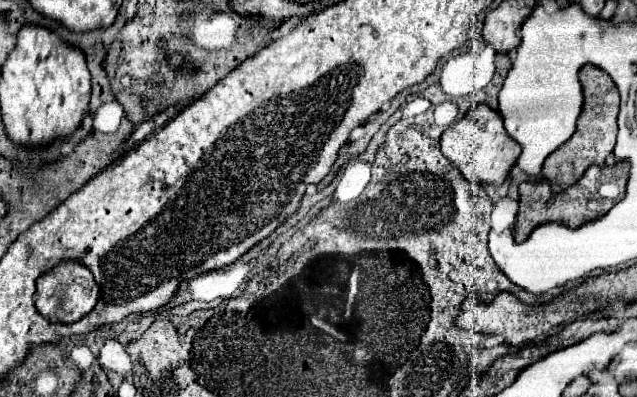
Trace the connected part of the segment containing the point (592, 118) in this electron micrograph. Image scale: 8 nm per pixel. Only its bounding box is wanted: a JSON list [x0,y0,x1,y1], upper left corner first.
[542,64,620,194]

